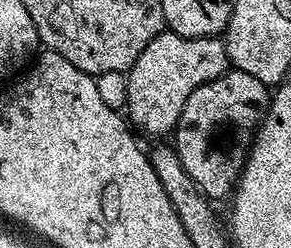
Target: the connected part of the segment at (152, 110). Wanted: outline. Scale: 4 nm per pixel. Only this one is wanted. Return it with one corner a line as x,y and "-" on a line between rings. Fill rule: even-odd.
163,31
140,51
136,63
125,74
126,109
125,116
129,124
139,134
147,133
154,139
162,139
173,134
178,125
180,115
184,111
184,103
188,103
188,95
196,91
204,83
216,79
231,68
230,57
226,54
226,42
221,36
181,37
178,33

